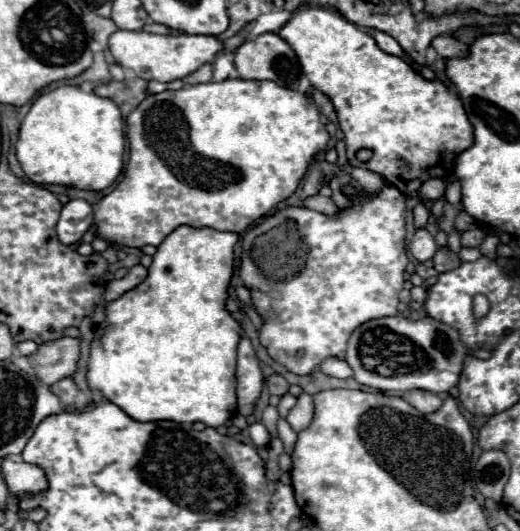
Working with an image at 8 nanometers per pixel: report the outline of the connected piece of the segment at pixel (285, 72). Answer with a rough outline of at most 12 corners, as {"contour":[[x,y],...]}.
{"contour":[[273,32],[235,50],[243,80],[273,80],[297,88],[301,66]]}

